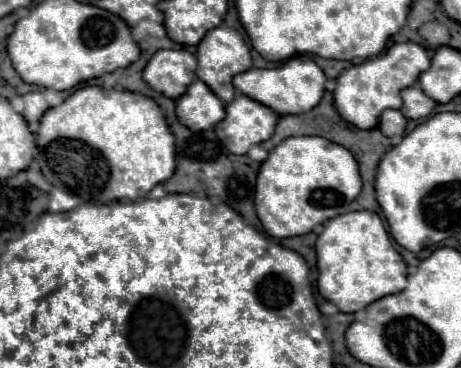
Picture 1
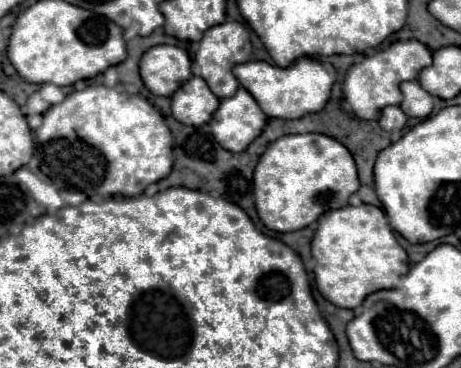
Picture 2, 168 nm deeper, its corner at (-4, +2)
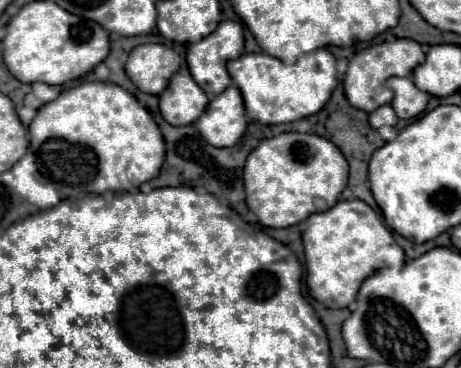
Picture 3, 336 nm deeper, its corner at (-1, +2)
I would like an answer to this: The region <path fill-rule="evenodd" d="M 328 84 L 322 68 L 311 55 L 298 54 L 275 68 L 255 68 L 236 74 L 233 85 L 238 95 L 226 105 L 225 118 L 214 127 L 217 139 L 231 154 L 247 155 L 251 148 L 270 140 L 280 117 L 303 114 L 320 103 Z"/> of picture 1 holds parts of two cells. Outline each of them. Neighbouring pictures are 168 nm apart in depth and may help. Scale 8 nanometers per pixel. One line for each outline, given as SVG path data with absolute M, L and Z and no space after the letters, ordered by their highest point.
M307 54L294 55L275 68L252 67L247 72L236 74L233 79L234 89L239 95L270 107L280 117L313 110L327 90L324 83L328 84L324 71L312 60L311 55Z
M238 94L226 105L225 118L213 131L229 153L247 155L251 148L272 138L279 119L270 107Z

